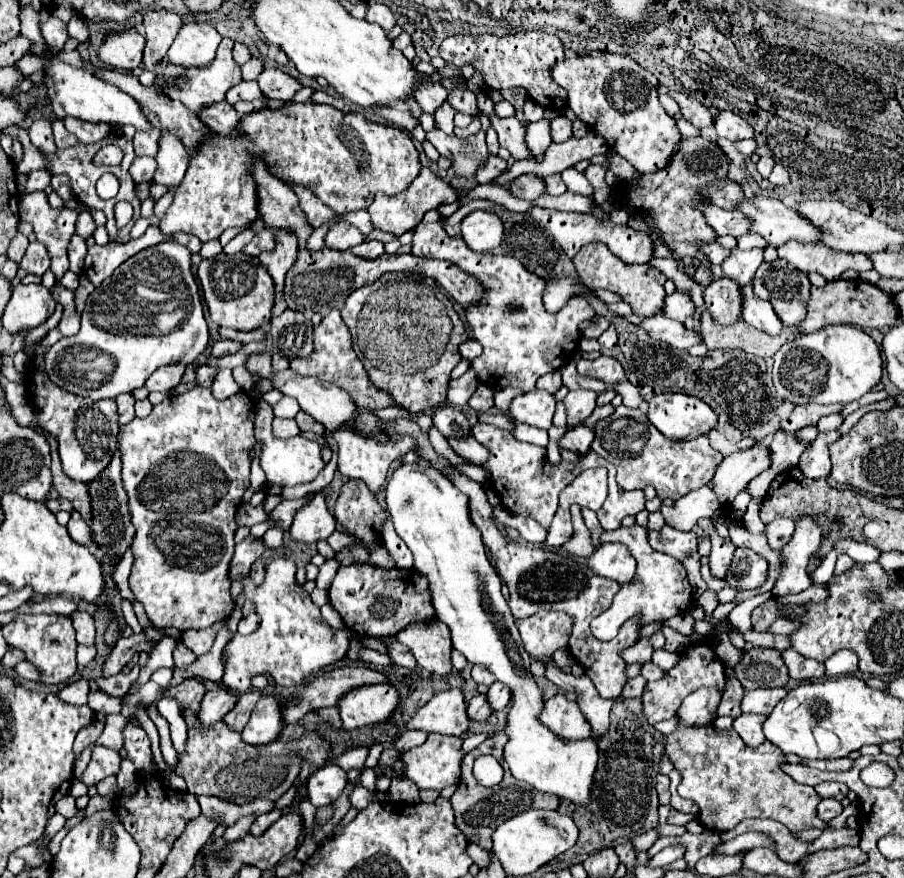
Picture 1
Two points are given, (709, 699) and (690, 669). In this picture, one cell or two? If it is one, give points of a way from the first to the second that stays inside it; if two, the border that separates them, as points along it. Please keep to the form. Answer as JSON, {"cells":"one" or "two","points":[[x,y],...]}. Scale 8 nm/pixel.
{"cells":"two","points":[[676,717],[677,710],[681,707],[683,700],[689,694],[695,693],[697,690],[700,689],[715,689],[716,691],[722,693]]}

